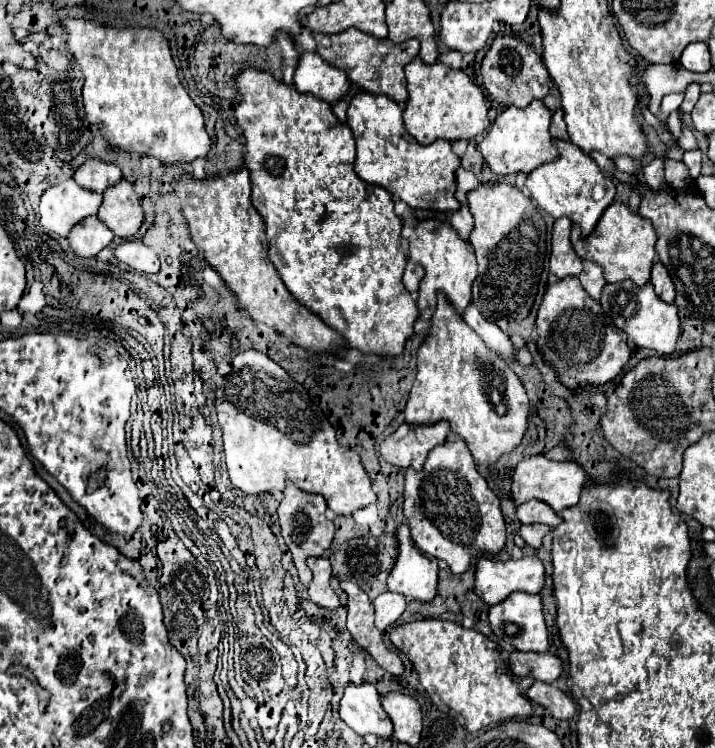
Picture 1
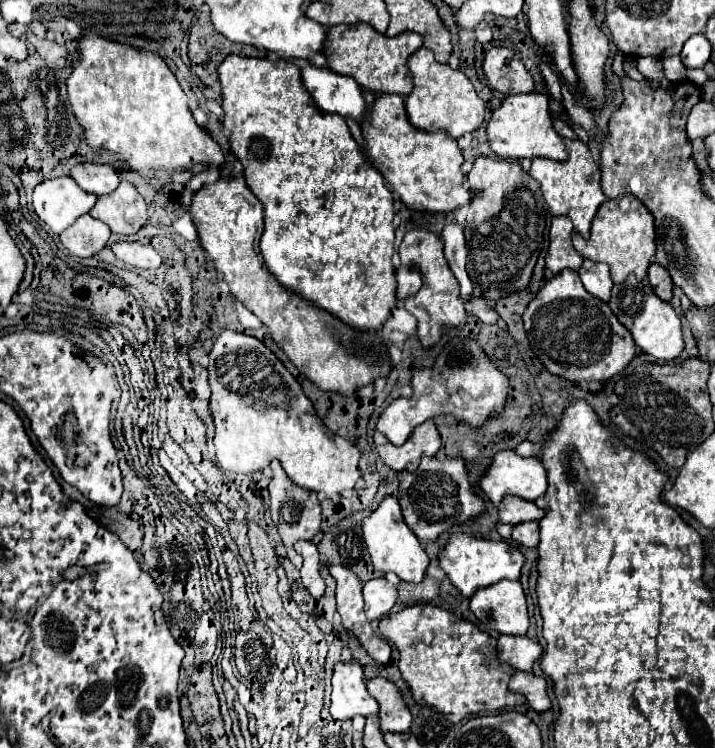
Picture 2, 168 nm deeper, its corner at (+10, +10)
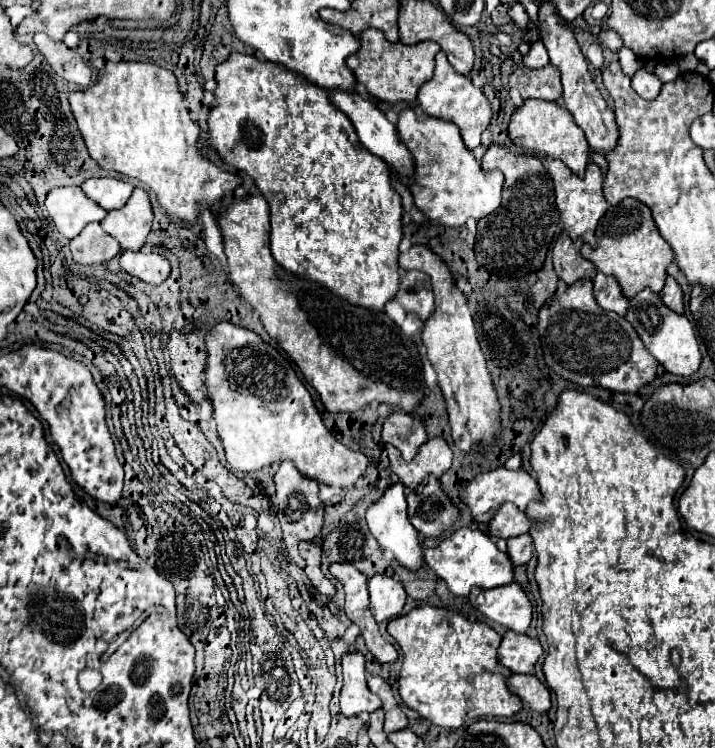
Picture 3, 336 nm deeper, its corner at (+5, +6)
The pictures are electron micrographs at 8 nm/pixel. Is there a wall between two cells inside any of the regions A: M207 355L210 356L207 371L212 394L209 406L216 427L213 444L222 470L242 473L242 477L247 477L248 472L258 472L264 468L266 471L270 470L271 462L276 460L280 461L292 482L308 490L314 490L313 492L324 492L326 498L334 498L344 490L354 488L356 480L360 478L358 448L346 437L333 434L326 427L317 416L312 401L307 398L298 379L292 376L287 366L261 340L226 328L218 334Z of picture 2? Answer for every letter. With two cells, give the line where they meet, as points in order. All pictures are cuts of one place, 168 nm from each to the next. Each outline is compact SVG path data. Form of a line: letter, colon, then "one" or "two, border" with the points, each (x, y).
A: one

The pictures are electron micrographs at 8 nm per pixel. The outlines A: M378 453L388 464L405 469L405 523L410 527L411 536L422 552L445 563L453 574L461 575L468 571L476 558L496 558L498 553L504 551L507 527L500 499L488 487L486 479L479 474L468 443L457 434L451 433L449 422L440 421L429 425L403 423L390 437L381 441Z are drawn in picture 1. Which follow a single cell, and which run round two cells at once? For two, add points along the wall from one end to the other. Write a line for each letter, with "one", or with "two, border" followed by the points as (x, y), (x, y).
A: two, border (450, 432), (443, 442), (427, 454), (419, 469), (416, 470), (410, 466), (405, 469)

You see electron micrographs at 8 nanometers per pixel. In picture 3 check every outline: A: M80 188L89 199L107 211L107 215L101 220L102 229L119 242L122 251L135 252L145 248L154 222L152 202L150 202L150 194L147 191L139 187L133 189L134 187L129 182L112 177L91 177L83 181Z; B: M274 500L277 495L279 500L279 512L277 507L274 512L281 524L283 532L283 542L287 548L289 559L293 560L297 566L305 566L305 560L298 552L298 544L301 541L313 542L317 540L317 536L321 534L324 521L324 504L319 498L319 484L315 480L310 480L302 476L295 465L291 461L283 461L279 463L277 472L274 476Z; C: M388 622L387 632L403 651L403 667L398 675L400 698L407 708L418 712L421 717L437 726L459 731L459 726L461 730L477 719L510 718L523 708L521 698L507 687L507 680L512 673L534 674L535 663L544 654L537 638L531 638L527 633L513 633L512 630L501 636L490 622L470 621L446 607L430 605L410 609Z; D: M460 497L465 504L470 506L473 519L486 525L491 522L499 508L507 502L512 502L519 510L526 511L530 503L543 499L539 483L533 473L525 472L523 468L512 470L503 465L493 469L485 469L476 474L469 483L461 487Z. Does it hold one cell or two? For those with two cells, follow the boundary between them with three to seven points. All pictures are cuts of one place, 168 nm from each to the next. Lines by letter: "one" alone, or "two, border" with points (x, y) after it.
A: two, border (133, 189), (121, 207), (107, 211)
B: one
C: two, border (502, 636), (497, 649), (497, 659), (512, 672)
D: one

